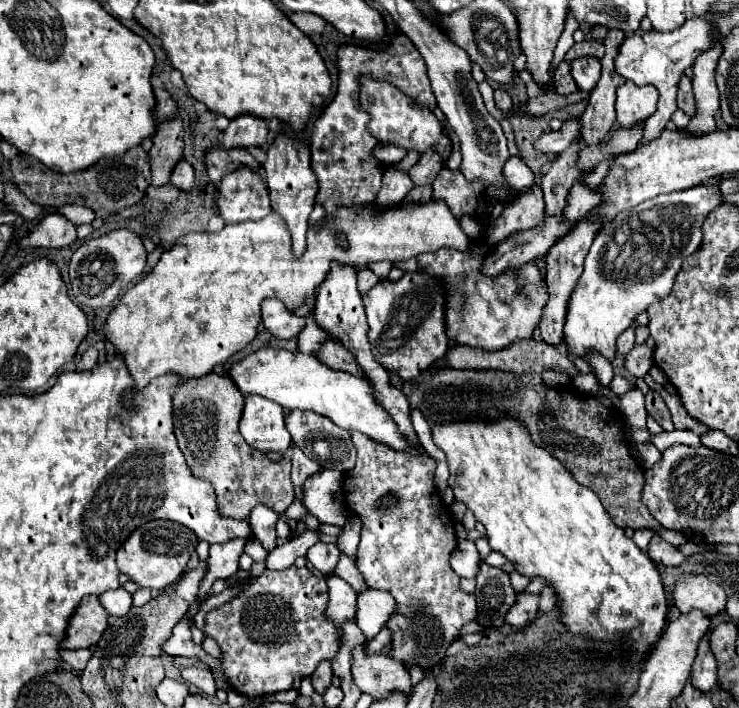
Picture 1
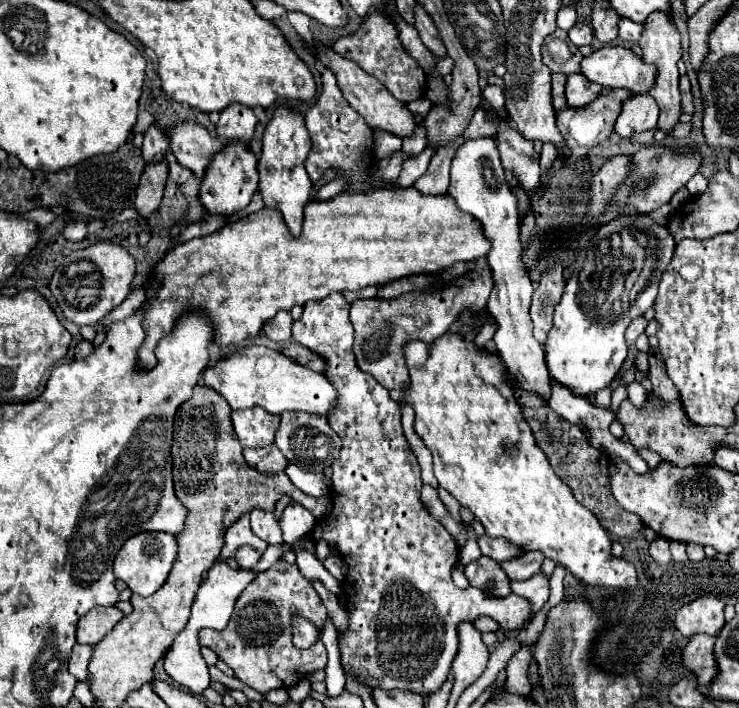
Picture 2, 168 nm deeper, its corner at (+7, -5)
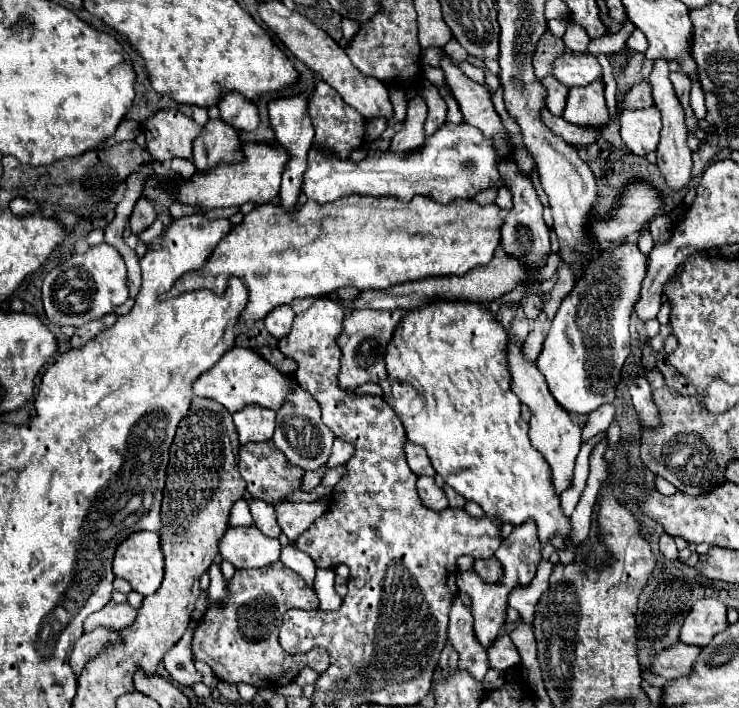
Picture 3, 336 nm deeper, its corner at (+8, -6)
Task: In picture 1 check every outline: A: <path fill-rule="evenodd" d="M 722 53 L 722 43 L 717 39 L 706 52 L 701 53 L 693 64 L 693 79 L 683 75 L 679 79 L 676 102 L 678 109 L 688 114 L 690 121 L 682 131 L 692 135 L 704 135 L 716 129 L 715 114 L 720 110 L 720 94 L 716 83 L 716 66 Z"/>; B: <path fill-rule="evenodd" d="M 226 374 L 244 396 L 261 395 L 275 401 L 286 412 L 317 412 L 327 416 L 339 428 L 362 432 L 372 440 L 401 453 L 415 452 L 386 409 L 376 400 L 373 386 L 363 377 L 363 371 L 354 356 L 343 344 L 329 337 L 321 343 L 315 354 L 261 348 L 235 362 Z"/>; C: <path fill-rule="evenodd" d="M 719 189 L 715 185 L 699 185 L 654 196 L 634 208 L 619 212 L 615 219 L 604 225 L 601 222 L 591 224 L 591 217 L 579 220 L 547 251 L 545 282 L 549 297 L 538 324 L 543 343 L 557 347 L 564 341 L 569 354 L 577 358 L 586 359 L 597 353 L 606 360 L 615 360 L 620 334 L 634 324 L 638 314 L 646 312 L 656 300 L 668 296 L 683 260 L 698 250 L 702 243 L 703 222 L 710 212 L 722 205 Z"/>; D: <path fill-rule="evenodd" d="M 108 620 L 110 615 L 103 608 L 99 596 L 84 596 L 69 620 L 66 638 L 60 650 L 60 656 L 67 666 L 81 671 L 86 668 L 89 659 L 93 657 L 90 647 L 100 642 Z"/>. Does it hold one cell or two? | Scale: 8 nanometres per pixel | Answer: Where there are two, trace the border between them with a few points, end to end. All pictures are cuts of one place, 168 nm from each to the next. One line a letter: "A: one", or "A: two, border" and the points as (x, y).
A: two, border (692, 80), (691, 87), (695, 108), (694, 114), (690, 117)
B: two, border (313, 355), (334, 369), (341, 369), (362, 377)
C: two, border (601, 224), (592, 239), (583, 260), (583, 269), (567, 302), (562, 328), (563, 340)
D: two, border (62, 649), (84, 647), (89, 649)

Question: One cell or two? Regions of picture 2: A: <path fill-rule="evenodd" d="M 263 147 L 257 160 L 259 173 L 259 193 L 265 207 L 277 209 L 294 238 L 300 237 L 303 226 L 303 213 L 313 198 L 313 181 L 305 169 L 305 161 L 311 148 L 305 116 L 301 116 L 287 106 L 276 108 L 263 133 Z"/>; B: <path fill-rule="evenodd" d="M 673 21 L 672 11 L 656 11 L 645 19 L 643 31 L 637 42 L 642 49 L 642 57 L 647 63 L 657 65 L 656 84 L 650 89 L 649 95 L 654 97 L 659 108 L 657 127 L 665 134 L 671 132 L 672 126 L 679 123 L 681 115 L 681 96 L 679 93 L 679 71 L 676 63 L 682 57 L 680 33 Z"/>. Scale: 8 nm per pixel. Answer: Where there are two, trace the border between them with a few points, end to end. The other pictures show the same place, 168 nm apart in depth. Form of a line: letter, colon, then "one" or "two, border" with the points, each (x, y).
A: one
B: one

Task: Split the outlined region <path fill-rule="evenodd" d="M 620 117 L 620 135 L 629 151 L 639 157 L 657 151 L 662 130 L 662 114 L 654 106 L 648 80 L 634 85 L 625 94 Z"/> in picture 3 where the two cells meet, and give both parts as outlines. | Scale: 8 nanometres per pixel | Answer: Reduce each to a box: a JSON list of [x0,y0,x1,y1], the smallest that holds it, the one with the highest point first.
[[620,80,654,110],[618,107,662,157]]

